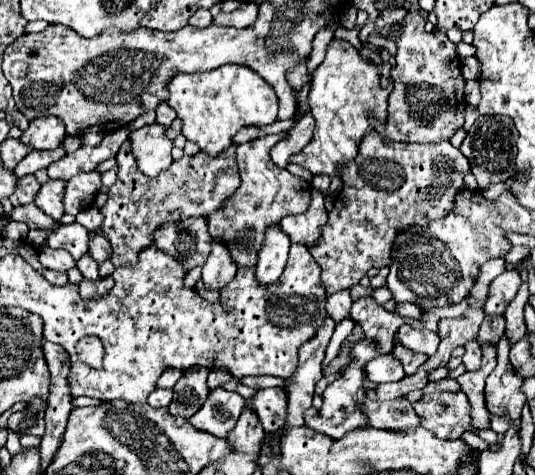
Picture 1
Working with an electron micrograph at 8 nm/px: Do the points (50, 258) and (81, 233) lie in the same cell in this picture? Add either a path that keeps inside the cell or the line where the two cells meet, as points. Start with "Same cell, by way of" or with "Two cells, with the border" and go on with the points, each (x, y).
Two cells, with the border (46, 244), (48, 245), (48, 247), (51, 247), (52, 249), (65, 249), (67, 252), (70, 252), (70, 255), (77, 262)

